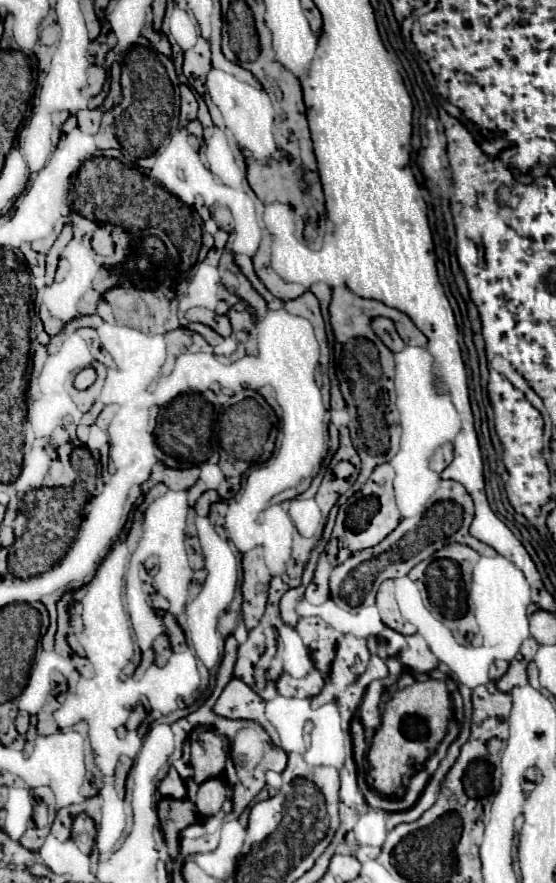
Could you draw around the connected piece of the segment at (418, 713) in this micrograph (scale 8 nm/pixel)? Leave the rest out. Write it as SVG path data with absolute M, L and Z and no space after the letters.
M428 678L424 682L414 682L402 690L398 690L386 704L382 712L382 726L372 736L368 764L370 776L374 780L374 788L382 794L394 794L400 788L402 776L418 766L424 764L440 740L446 734L448 722L452 718L450 706L450 692L444 680Z

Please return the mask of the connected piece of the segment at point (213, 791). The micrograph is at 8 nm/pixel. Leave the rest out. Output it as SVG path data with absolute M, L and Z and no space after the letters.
M212 778L200 784L198 794L196 794L196 808L198 808L200 818L218 814L224 800L226 800L226 784L222 778Z

